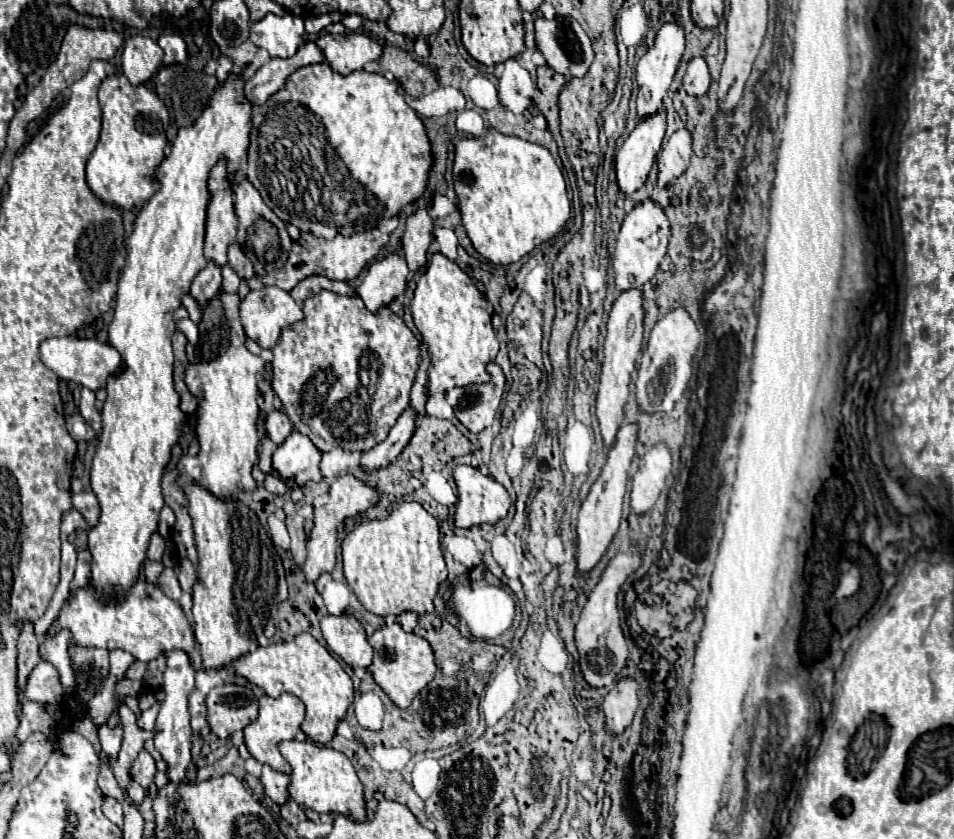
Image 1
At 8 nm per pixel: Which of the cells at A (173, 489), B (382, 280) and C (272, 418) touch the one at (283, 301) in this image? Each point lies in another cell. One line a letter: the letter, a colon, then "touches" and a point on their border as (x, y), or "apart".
A: touches (239, 320)
B: apart
C: apart

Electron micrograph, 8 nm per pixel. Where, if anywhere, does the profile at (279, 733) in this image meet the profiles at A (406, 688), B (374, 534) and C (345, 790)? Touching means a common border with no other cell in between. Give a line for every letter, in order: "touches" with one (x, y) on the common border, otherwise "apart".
A: apart
B: apart
C: touches (283, 756)

